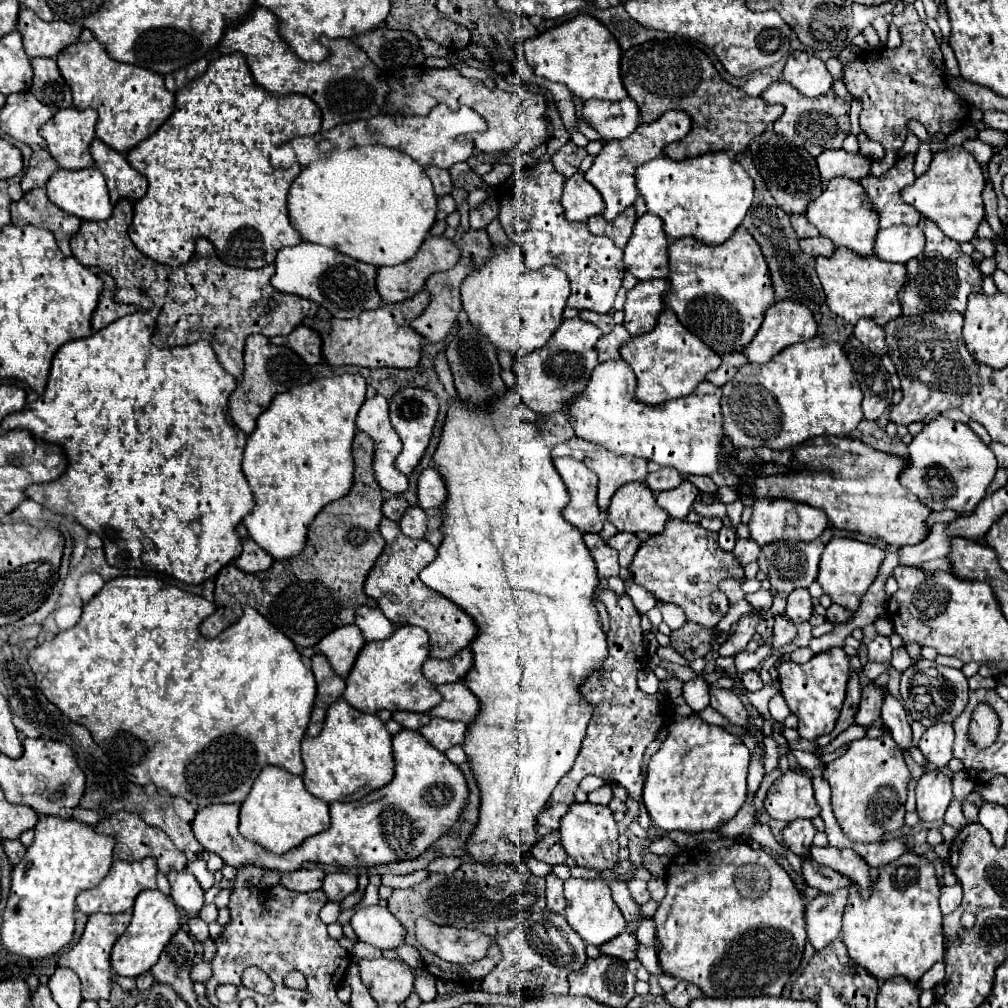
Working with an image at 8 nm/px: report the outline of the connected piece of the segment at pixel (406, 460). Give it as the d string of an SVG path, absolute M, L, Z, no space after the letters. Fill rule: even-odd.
M402 388L390 398L390 420L402 440L402 452L396 458L396 468L400 468L400 472L412 474L414 468L420 464L432 438L432 430L438 418L438 408L440 408L438 398L430 390L422 388Z

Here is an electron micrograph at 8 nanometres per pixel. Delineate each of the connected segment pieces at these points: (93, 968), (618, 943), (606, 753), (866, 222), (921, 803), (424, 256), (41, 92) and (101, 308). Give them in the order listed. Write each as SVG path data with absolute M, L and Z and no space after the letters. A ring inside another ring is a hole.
M130 912L124 914L94 914L88 918L86 930L82 934L82 940L72 946L72 950L64 952L58 958L58 966L62 968L70 968L78 974L80 982L82 982L82 998L84 1000L108 1000L110 996L110 988L112 988L112 964L110 964L110 954L112 954L112 946L116 944L116 940L124 934L124 930L130 924Z
M622 932L622 936L616 936L616 940L610 940L608 944L600 946L600 950L606 956L614 956L614 958L622 958L630 962L630 960L636 960L638 942L632 932Z
M604 590L602 592L602 602L610 614L610 630L606 634L606 640L608 640L608 658L604 660L602 668L600 668L600 676L588 676L588 680L584 680L584 684L580 686L580 694L592 704L598 708L598 722L592 720L588 724L588 730L586 730L586 736L582 740L582 748L580 748L580 754L572 766L572 770L558 782L556 790L552 792L548 804L544 806L544 810L540 812L540 816L536 818L538 826L544 826L548 830L558 830L560 826L560 820L564 816L564 812L568 812L570 804L576 802L574 798L574 792L580 784L580 780L588 774L594 774L598 778L602 778L604 782L610 782L610 784L622 784L626 790L628 790L628 796L634 798L634 800L640 800L642 798L642 786L644 786L644 780L640 776L642 772L642 756L644 756L644 750L646 746L656 738L660 726L664 724L664 696L662 694L656 694L656 696L650 696L646 692L642 692L638 688L638 682L636 682L636 676L638 672L646 666L648 662L648 654L642 646L642 628L640 628L640 614L636 612L632 600L624 594L624 596L616 596L614 592L610 590Z
M834 178L830 180L828 188L808 204L806 218L818 228L820 236L830 238L836 246L846 246L860 256L872 254L872 244L878 234L878 212L872 208L872 202L864 196L864 188L858 182L848 178Z
M928 770L916 786L916 812L922 820L942 820L952 800L952 778L942 770Z
M430 236L428 240L424 240L424 244L420 246L418 254L412 260L400 264L400 266L382 266L378 270L376 286L380 290L382 302L384 304L396 304L396 302L412 298L416 292L420 292L424 288L424 282L426 282L426 278L430 274L440 272L440 270L448 270L458 260L460 260L460 250L458 250L458 246L450 238L446 238L446 236Z
M34 58L32 60L34 68L34 84L32 84L32 94L46 104L52 112L58 112L62 108L72 106L72 92L70 86L64 82L56 60L52 58Z
M100 274L100 278L104 280L104 292L102 292L102 296L100 296L98 308L96 308L94 314L92 314L92 328L94 328L94 330L102 330L104 326L112 324L114 320L120 318L122 312L126 314L126 306L120 306L120 304L116 304L116 300L114 300L116 284L114 284L112 276L110 276L110 274Z

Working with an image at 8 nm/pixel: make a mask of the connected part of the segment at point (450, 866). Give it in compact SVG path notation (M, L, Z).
M448 856L448 858L436 858L434 862L428 864L428 872L442 872L442 874L450 874L454 872L458 866L462 864L462 860L458 856Z

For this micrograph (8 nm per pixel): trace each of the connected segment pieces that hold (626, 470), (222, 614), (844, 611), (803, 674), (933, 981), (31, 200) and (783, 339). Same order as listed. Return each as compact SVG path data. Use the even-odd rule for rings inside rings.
M596 448L586 454L584 464L598 476L598 504L602 510L608 508L614 492L628 482L644 482L648 476L648 462L636 456L616 456L606 448Z
M366 432L354 436L352 454L354 484L350 494L320 510L310 524L308 542L300 556L274 562L268 570L258 574L246 574L234 564L218 572L214 590L216 612L200 624L200 632L206 638L220 636L242 618L244 606L252 606L296 646L316 646L332 628L352 624L358 606L378 606L374 598L364 594L364 582L384 548L384 538L378 534L384 498L372 468L374 444Z
M832 604L826 612L826 620L834 624L844 624L854 616L854 612L848 612L848 608L840 608L838 604Z
M832 648L828 652L816 654L806 664L794 664L790 660L780 662L776 666L780 676L780 688L782 696L786 698L786 704L790 712L798 718L798 732L804 740L816 742L820 736L828 736L834 730L834 724L840 716L840 708L846 698L846 686L852 674L850 668L850 656L842 648Z
M942 960L942 962L938 962L938 964L934 964L928 972L926 972L926 976L924 978L920 978L920 988L922 990L930 990L930 988L934 988L942 978L944 978L944 968L946 968L946 962Z
M34 188L34 190L26 192L20 202L10 204L10 212L12 212L14 226L32 224L32 226L50 230L54 234L62 254L72 256L70 238L74 232L78 232L82 220L66 214L56 204L52 204L50 198L46 196L46 188Z
M780 300L776 302L772 308L766 310L764 314L764 322L762 328L758 330L758 334L754 336L752 344L748 344L748 348L744 348L744 354L748 358L748 362L768 362L772 360L780 350L784 350L786 346L792 346L796 342L804 342L808 338L814 338L818 332L818 324L812 316L812 312L804 306L804 304L796 304L792 300Z

